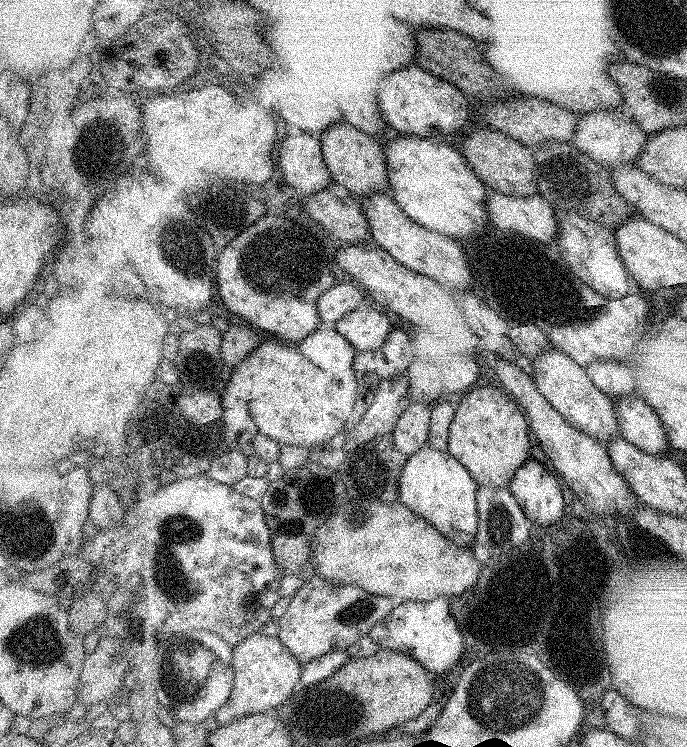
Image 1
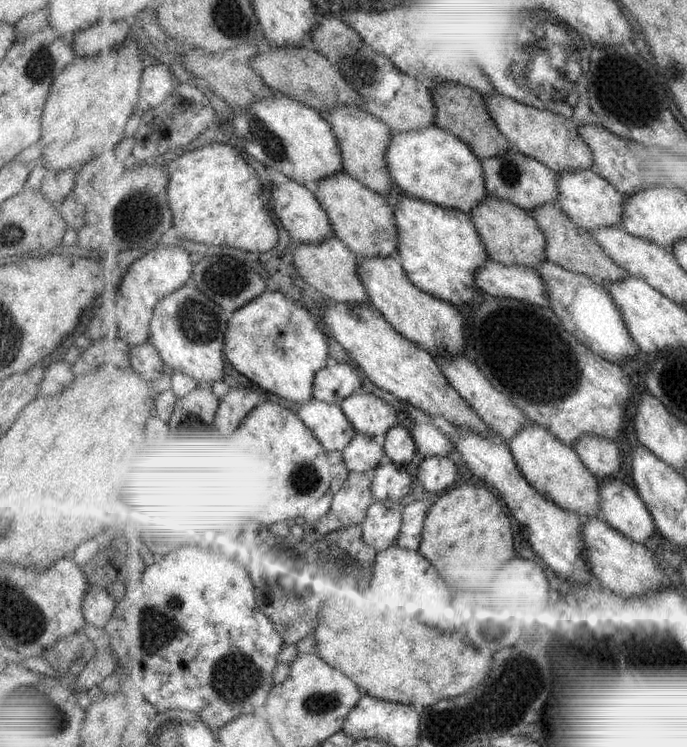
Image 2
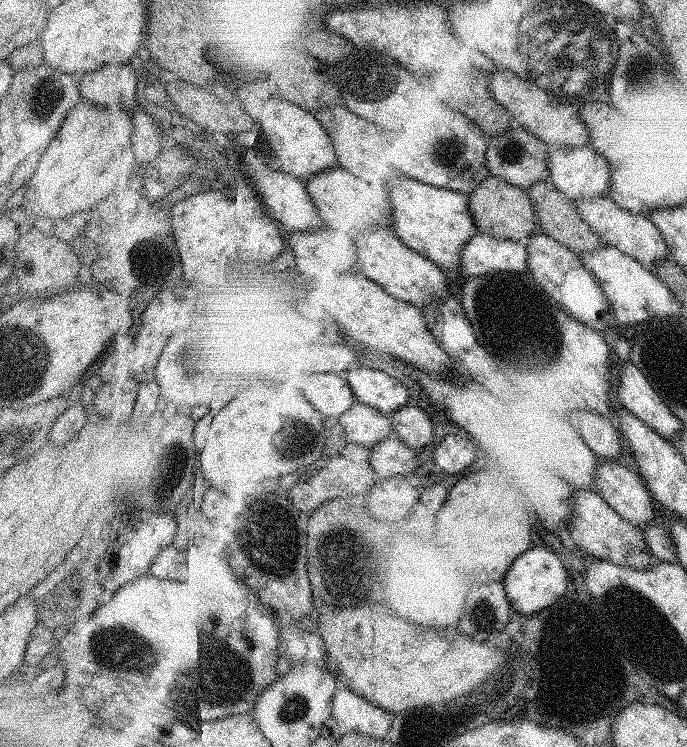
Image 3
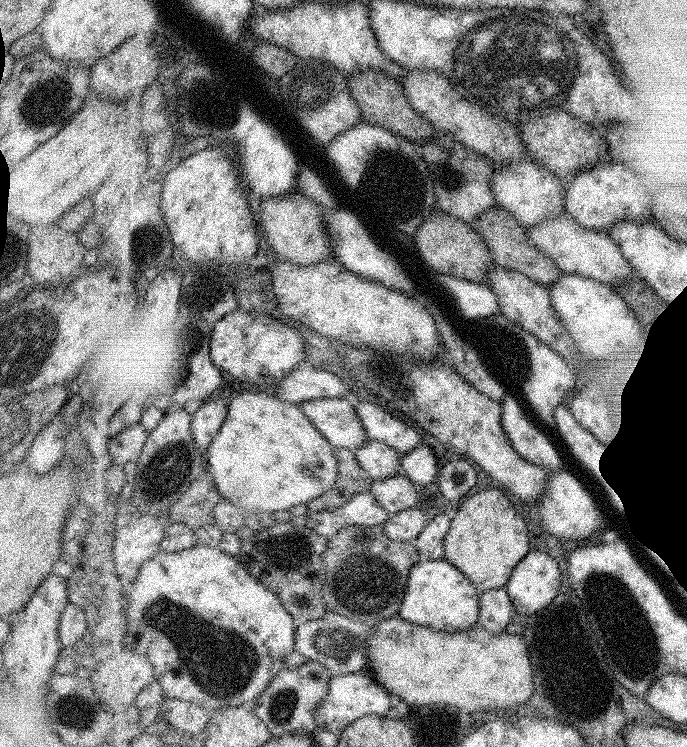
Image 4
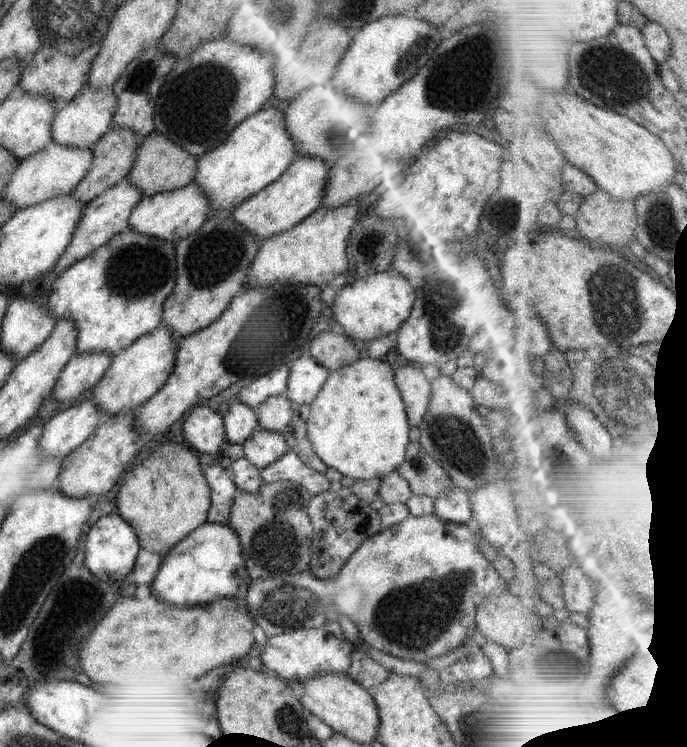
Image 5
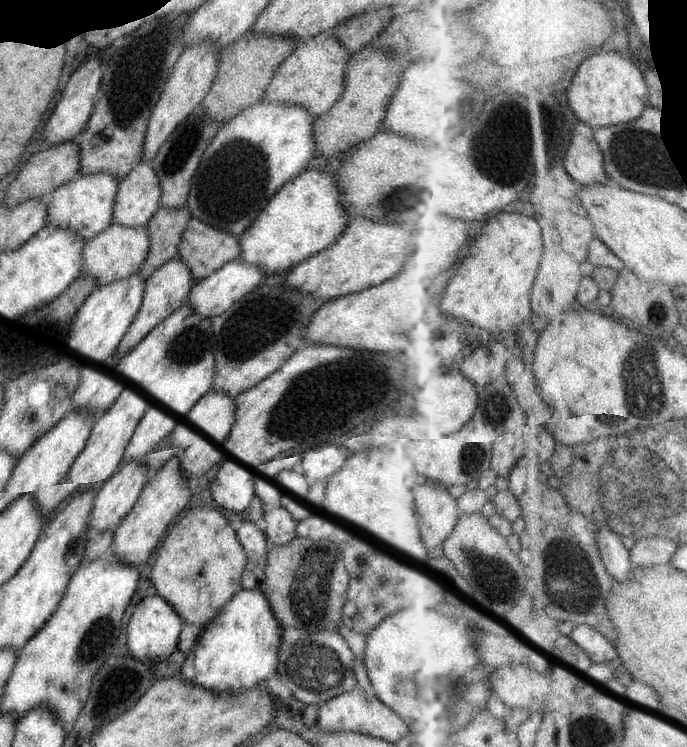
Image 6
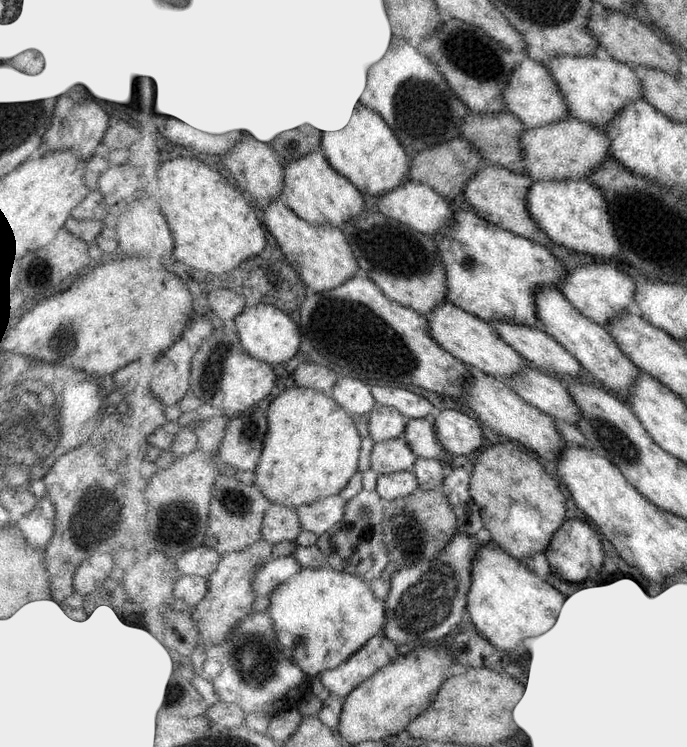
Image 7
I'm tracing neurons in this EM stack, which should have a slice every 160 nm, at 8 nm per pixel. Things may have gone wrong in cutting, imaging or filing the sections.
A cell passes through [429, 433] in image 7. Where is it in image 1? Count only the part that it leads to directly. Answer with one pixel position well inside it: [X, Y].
[401, 350]

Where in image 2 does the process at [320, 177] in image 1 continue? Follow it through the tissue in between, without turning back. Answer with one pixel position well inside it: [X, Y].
[306, 219]

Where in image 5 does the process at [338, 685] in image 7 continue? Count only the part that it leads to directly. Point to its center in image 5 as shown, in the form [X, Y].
[299, 655]

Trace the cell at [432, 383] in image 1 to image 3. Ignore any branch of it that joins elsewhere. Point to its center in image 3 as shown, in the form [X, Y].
[394, 458]

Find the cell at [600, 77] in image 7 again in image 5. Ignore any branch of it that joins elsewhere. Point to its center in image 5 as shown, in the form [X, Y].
[19, 124]

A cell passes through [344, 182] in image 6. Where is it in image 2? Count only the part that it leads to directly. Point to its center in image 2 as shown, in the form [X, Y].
[366, 221]

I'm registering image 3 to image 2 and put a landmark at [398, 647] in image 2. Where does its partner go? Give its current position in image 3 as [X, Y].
[376, 644]

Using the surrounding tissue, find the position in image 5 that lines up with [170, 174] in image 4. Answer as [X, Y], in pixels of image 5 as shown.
[478, 141]

